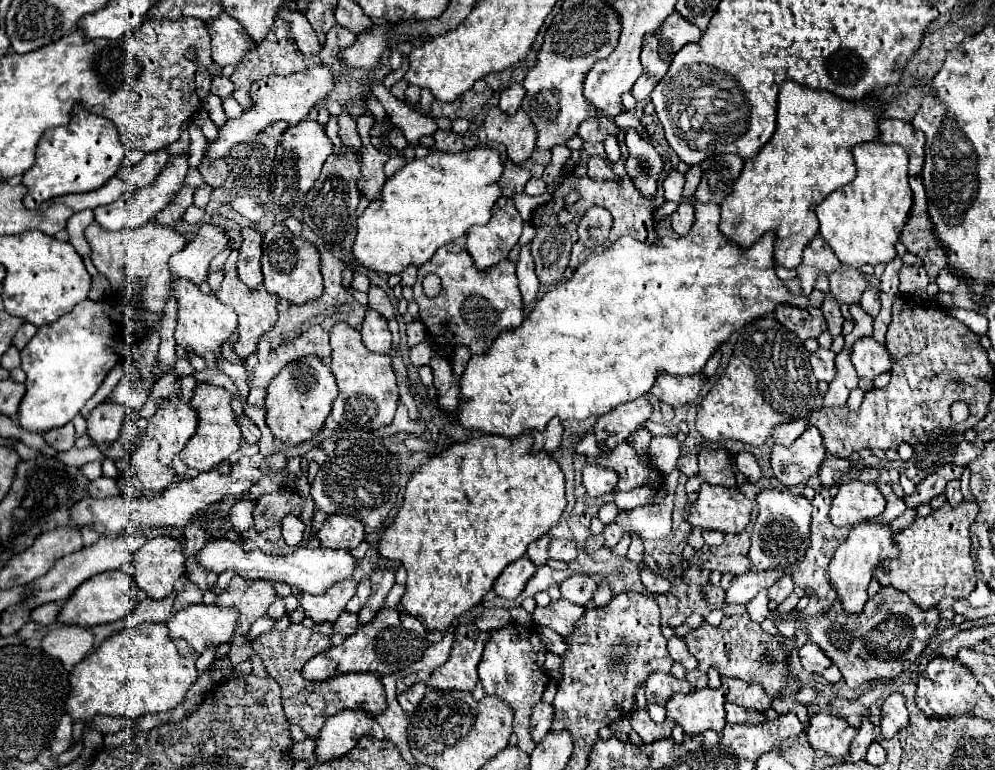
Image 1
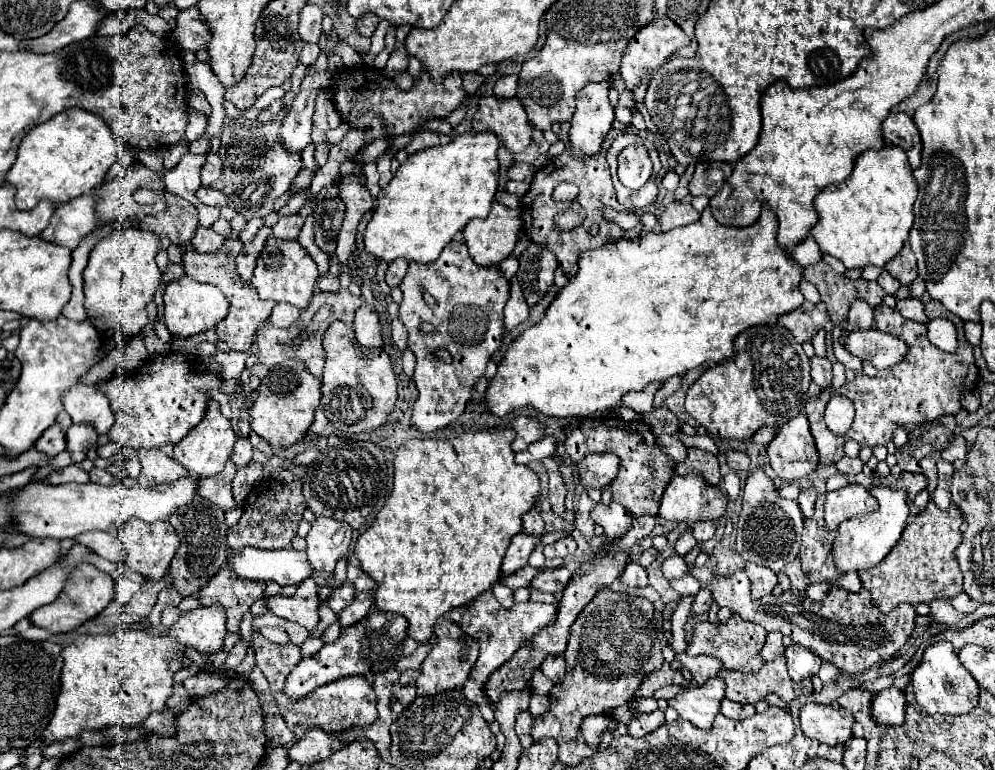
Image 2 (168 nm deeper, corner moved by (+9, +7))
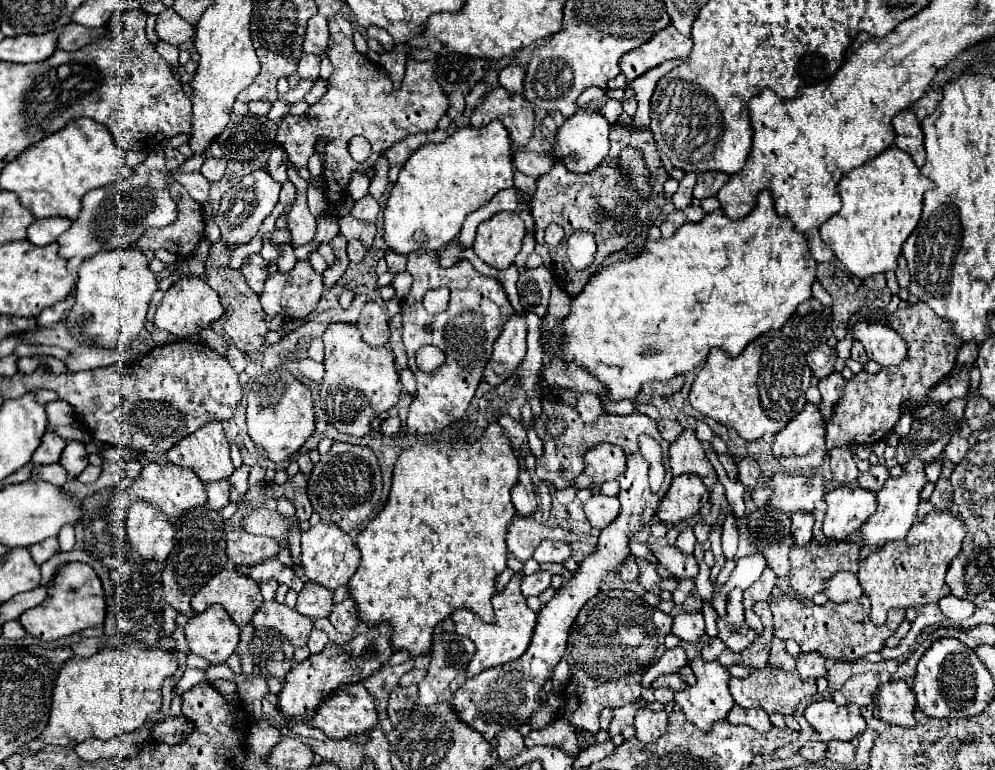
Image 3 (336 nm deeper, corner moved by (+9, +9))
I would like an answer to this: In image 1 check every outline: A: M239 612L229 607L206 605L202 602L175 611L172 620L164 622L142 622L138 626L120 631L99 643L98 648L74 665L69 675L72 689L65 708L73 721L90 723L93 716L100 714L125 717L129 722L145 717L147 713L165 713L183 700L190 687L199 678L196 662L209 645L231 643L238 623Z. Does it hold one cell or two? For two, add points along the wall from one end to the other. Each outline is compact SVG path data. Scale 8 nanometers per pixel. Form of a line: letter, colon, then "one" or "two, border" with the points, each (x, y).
A: two, border (166, 623), (165, 626), (171, 638), (181, 637), (200, 655)

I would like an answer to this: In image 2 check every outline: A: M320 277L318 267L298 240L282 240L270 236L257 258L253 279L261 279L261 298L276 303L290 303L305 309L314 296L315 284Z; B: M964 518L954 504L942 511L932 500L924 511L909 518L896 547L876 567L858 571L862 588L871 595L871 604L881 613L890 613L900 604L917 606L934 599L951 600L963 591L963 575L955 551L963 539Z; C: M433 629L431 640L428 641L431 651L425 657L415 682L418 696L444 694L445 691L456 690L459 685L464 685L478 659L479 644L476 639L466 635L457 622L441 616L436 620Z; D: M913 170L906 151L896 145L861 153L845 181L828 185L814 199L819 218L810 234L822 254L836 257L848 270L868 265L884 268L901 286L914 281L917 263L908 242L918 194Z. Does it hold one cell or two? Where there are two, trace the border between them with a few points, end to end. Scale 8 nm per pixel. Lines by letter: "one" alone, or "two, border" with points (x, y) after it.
A: one
B: one
C: one
D: two, border (907, 242), (884, 265), (884, 268)

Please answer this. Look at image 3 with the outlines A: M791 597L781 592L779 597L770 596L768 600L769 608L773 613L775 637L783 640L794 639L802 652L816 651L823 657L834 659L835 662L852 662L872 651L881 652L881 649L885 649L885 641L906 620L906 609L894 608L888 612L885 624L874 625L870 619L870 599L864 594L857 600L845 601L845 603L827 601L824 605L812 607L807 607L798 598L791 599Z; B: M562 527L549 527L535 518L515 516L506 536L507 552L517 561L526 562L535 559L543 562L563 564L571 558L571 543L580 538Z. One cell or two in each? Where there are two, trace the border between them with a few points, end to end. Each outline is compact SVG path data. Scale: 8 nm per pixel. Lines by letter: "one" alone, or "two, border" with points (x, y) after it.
A: one
B: two, border (570, 544), (560, 539), (543, 540), (533, 550), (533, 557)

